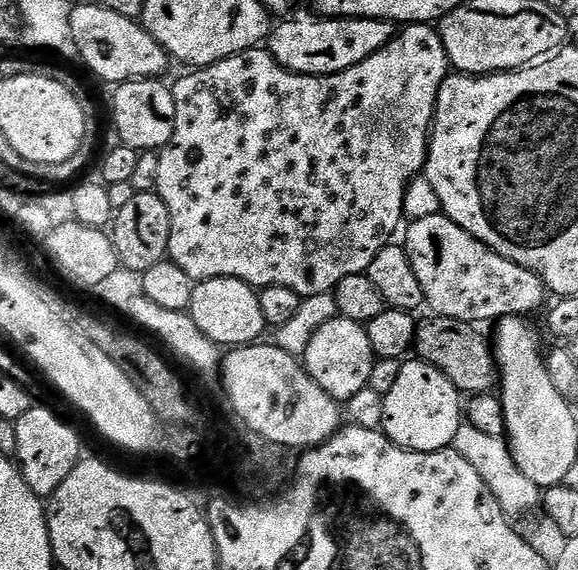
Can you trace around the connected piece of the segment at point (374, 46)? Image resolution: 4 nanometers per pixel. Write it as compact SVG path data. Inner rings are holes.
M311 17L300 18L297 22L277 21L266 39L266 48L272 53L277 64L295 74L337 74L354 64L362 64L367 58L374 56L374 52L386 48L386 44L394 36L393 23L386 20Z

